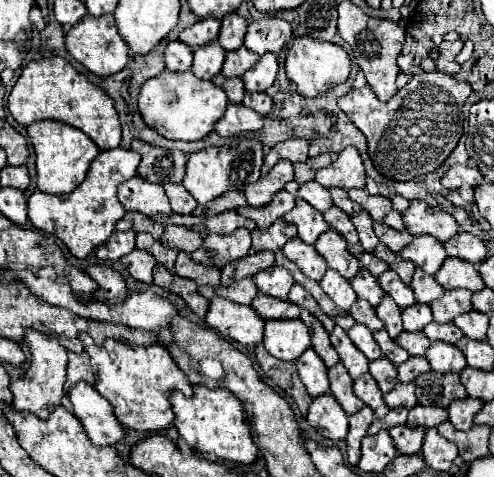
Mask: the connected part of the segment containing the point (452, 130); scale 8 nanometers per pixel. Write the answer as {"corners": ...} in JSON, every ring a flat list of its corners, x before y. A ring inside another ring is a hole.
{"corners":[[420,72,400,88,390,102,380,102,372,88,350,90,338,100,340,110,368,138,368,154,376,170,394,180,412,180,436,170,462,136,462,106,472,88,442,72],[388,148,388,150,386,150]]}

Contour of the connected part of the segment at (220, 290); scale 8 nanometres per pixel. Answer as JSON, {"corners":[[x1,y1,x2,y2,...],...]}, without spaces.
{"corners":[[244,278,236,284,230,284,230,286,198,286,198,292,206,298,210,296,224,296,232,302,238,302,238,304,250,304,252,298,258,294,258,286,252,278]]}

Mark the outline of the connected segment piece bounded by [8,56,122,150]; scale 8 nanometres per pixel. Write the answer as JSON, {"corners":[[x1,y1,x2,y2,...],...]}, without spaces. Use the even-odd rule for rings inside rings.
{"corners":[[60,56,32,60,22,68,22,74,18,76,8,96,8,110,22,126,38,120,58,120,70,124,86,132,100,150,116,148,122,138,120,118,114,108,114,100,104,90,90,84,86,76,76,72,74,66]]}

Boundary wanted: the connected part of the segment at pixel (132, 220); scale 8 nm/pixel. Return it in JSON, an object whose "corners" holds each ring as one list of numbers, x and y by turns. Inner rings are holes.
{"corners":[[126,212,126,216,116,224,116,230,130,230,130,226,132,226,134,232,148,232,156,240,160,240,162,234,164,234,162,224,156,224,150,216,140,214,140,212]]}

